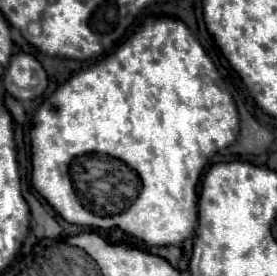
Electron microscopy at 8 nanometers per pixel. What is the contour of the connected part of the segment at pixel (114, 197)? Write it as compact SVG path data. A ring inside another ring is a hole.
M149 17L141 25L139 32L135 32L127 42L118 46L113 54L109 54L103 62L71 76L63 86L57 88L57 92L53 92L53 96L49 100L45 100L39 106L39 110L35 112L35 118L33 118L33 128L29 132L29 136L31 136L31 166L33 166L31 182L33 182L35 190L53 206L53 210L69 224L89 226L95 230L97 228L99 230L119 228L119 230L127 232L129 236L141 240L147 246L175 246L175 244L181 244L183 240L193 236L193 230L197 224L197 182L199 182L199 176L201 176L207 160L219 148L231 146L235 142L237 134L239 134L239 114L237 114L237 108L233 106L233 98L227 92L227 86L221 80L215 64L205 54L204 48L191 34L191 30L177 18L156 18L155 20L155 17ZM79 156L83 156L83 168L103 168L103 180L71 180L69 168L71 168L71 162Z

